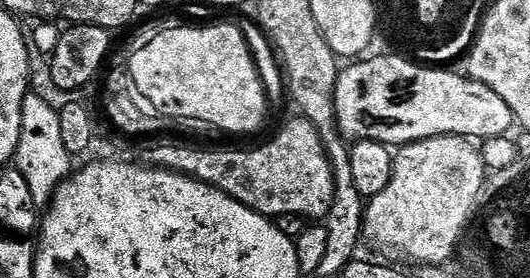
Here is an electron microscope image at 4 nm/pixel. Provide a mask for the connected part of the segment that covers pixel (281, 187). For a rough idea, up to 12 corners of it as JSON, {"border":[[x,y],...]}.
{"border":[[302,117],[252,151],[153,148],[146,162],[268,217],[329,213],[335,178]]}

